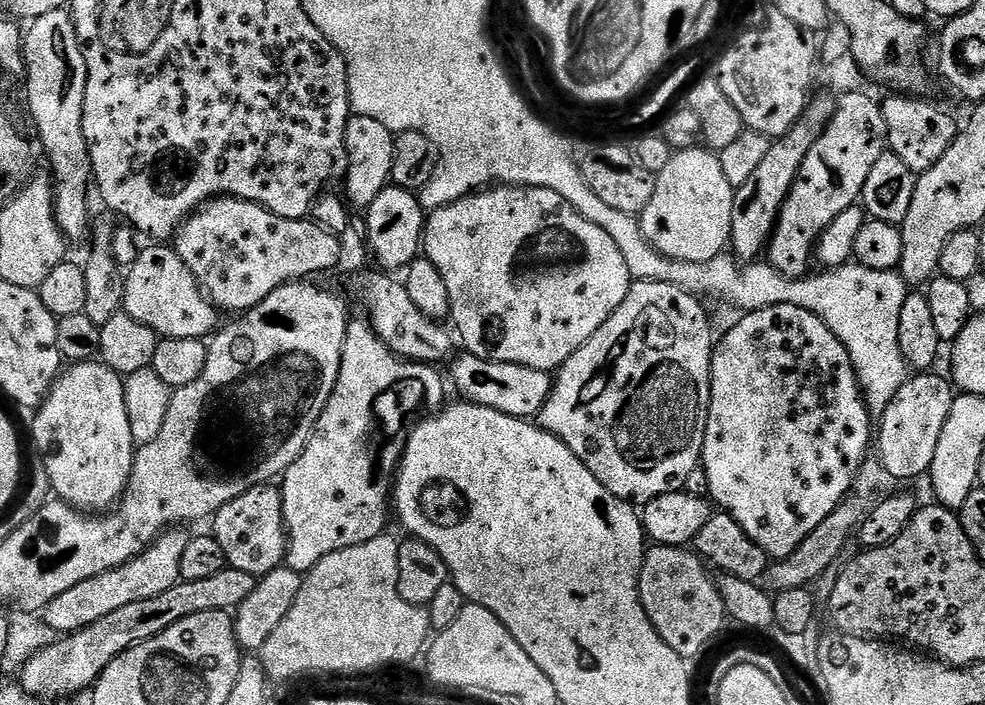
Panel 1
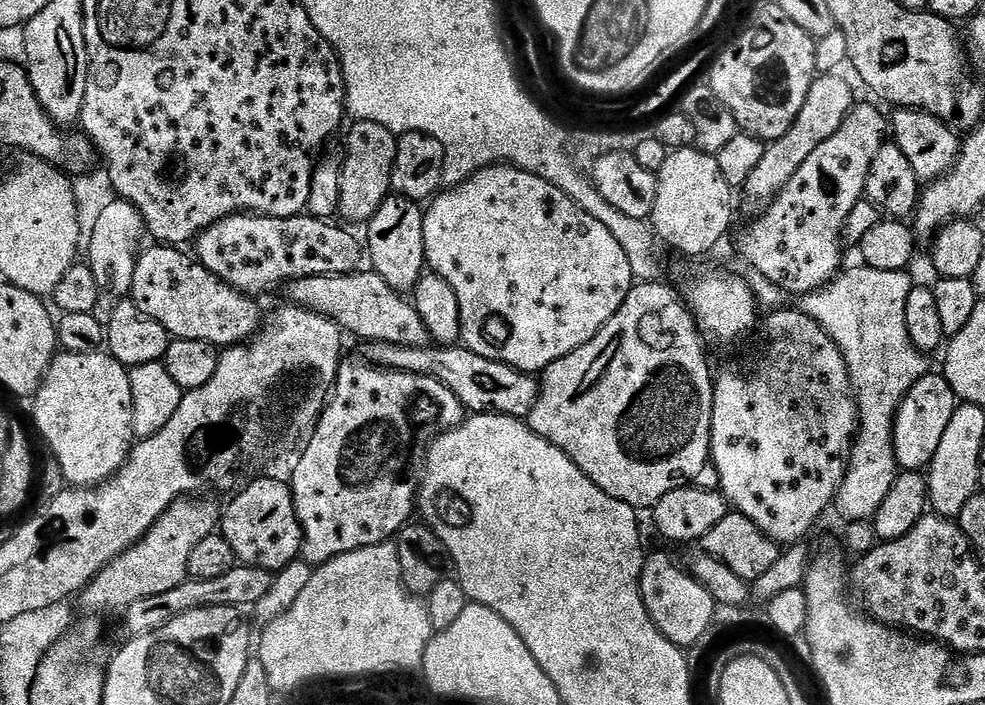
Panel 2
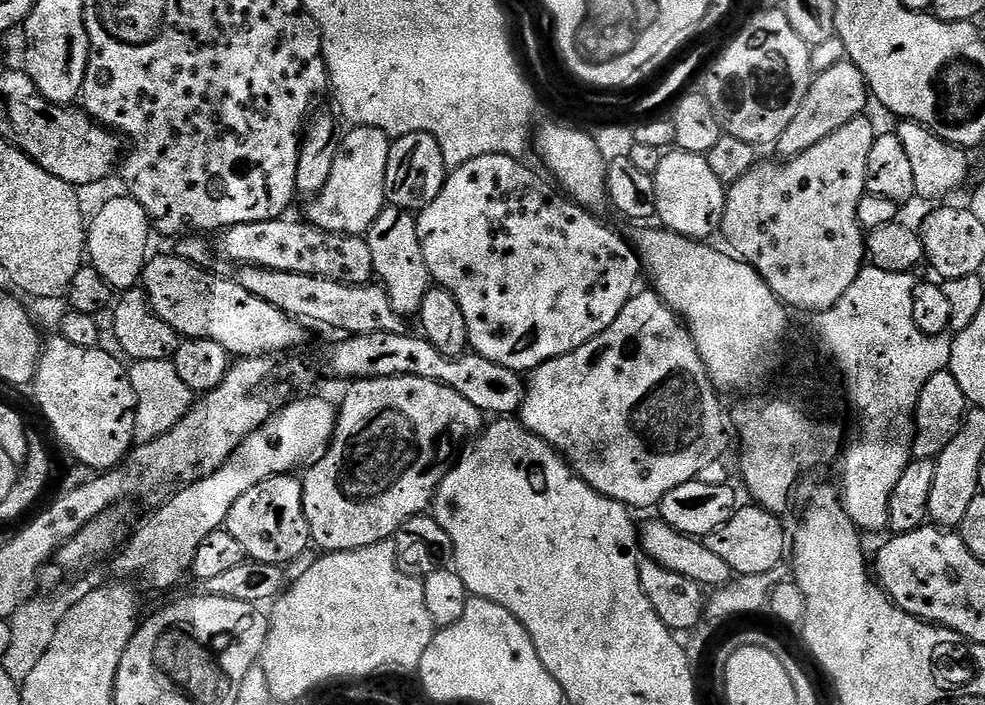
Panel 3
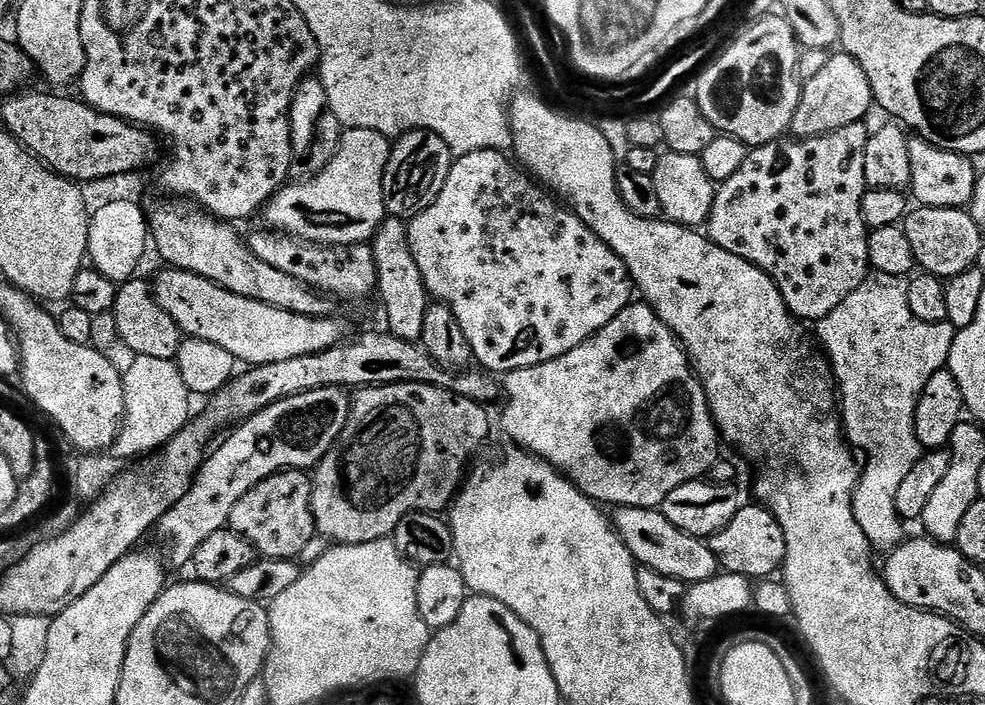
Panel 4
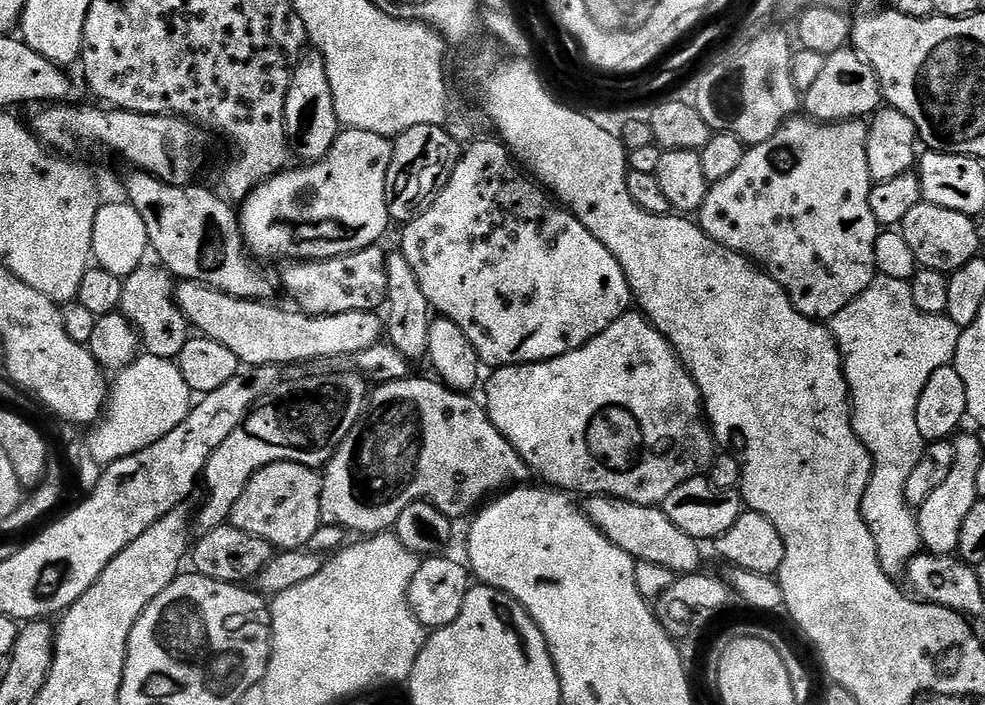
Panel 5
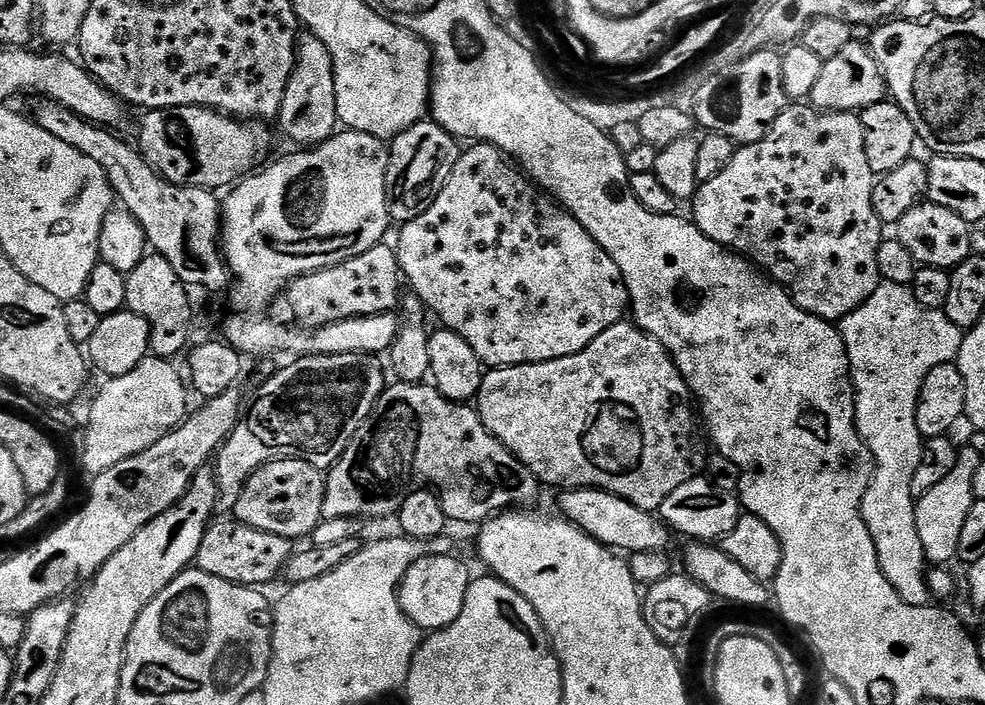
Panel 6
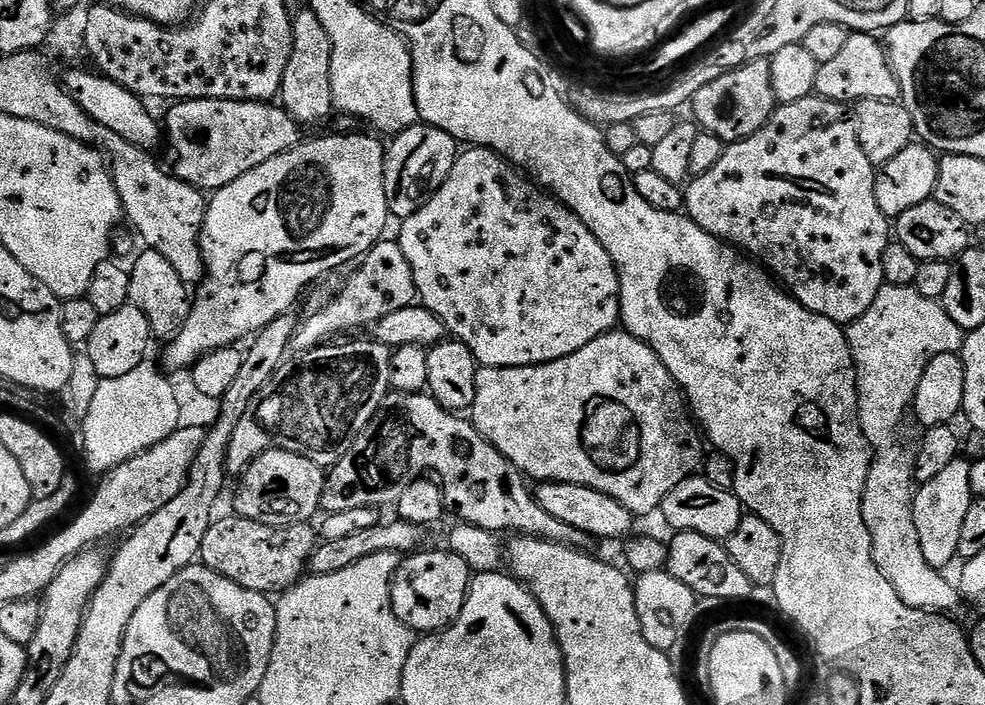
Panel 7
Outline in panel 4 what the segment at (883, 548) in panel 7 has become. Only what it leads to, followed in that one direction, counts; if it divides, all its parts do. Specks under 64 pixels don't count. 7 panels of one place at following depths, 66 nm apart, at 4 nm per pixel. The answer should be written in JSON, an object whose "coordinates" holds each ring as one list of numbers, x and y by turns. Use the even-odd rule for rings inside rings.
{"coordinates":[[881,272,868,275,858,286,858,290,854,290,854,294,850,294,850,298,842,302,842,306,834,306,830,314,815,321,814,328,817,336,815,339,824,343,823,351,830,361,832,374,838,385,838,396,842,401,842,427,846,439,853,449,861,453,864,451,868,455,868,461,863,461,860,481,856,483,856,492,852,496,854,518,858,518,858,526,862,526,862,534,866,534,873,549,877,553,887,554,906,539,906,524,898,514,896,499,898,486,902,486,906,474,914,470,914,462,918,462,922,455,916,437,918,402,922,398,922,390,926,390,926,382,930,382,936,372,947,369,950,346,954,346,958,330,947,320,922,322,914,318,914,310,910,310,908,301,908,280,903,276]]}

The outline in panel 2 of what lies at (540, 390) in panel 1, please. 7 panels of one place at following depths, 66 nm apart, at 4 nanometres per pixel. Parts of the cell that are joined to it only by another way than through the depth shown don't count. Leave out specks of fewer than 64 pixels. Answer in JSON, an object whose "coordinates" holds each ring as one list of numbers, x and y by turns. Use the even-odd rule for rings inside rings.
{"coordinates":[[371,342,364,352,363,359,369,365,386,368,393,372,409,372,419,376,429,376,442,382,459,398,465,409,472,414,495,414,497,416,514,416,526,418,532,413,532,406,540,392,540,386,535,375,519,372,514,366,503,364,490,358,482,358,482,354,474,354,463,346,394,346,390,342]]}

